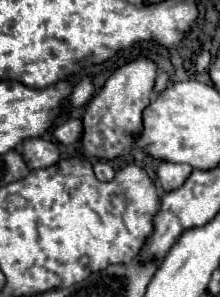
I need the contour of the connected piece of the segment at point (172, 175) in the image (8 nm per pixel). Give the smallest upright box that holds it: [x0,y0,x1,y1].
[156,162,192,192]

